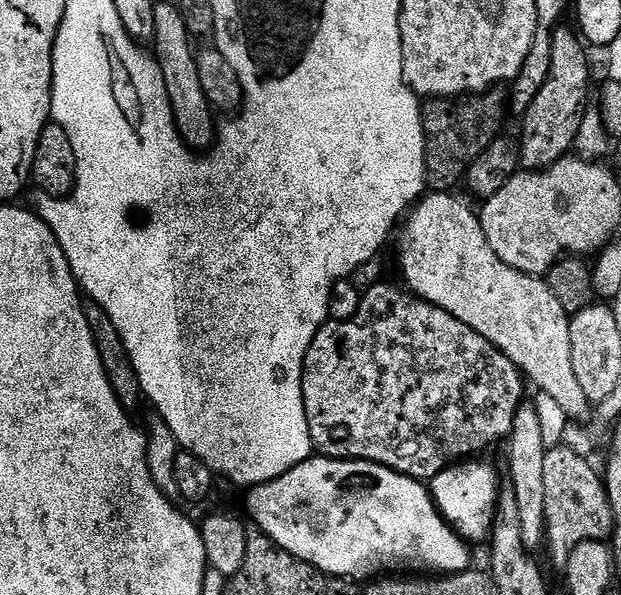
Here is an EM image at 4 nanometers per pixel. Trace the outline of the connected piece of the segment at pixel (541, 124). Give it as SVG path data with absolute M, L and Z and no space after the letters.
M557 27L552 34L554 47L550 50L550 74L546 74L538 94L522 113L524 125L518 133L520 162L528 170L549 168L563 156L569 155L576 147L582 118L590 108L588 87L592 84L592 68L588 65L589 49L573 29L572 33L564 27Z

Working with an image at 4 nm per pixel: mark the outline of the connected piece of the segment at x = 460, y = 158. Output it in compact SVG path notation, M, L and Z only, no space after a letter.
M497 86L479 94L432 98L423 105L424 170L431 191L452 192L455 184L467 177L474 158L478 158L478 154L482 154L482 150L501 135L504 108L506 112L509 104L509 93Z

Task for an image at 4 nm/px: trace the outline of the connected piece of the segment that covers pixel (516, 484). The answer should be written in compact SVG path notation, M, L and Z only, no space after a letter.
M531 403L520 405L518 414L514 414L512 434L507 441L508 476L514 490L514 502L518 502L518 522L522 526L522 542L529 550L545 543L546 533L546 485L545 467L548 449L542 442L542 425L538 423L538 410Z

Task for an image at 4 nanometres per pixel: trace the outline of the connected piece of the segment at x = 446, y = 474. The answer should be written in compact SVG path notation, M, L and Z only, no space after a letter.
M472 458L467 462L457 462L449 468L443 468L433 480L430 481L430 491L432 500L436 503L436 508L440 511L445 522L451 524L452 528L461 538L469 542L475 540L489 539L492 522L496 519L496 501L498 499L498 491L500 482L496 478L496 472L488 464L479 464L479 459Z

